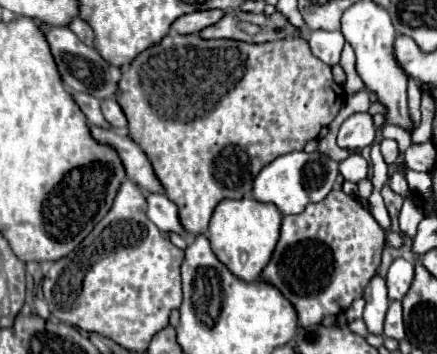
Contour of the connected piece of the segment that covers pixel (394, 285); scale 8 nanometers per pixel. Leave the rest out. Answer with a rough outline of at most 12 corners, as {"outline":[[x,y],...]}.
{"outline":[[396,259],[386,275],[388,299],[402,299],[414,263]]}

